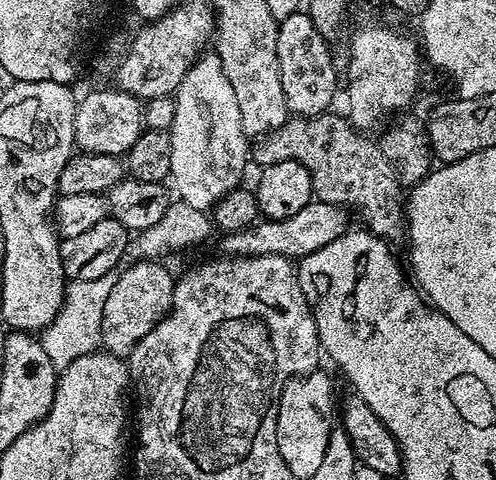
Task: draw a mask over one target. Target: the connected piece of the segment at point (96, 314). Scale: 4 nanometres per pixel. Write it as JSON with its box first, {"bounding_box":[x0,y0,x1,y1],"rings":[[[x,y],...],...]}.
{"bounding_box":[38,272,116,370],"rings":[[[108,272],[98,279],[69,280],[65,284],[64,302],[54,315],[54,319],[38,337],[42,343],[42,351],[50,355],[50,363],[54,363],[57,370],[64,369],[74,359],[97,352],[101,348],[102,307],[106,307],[106,299],[114,287],[116,278],[115,272]]]}

